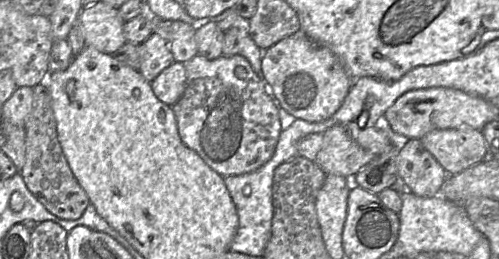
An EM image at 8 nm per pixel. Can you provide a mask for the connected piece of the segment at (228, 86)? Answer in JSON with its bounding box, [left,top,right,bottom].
[172,54,282,177]

